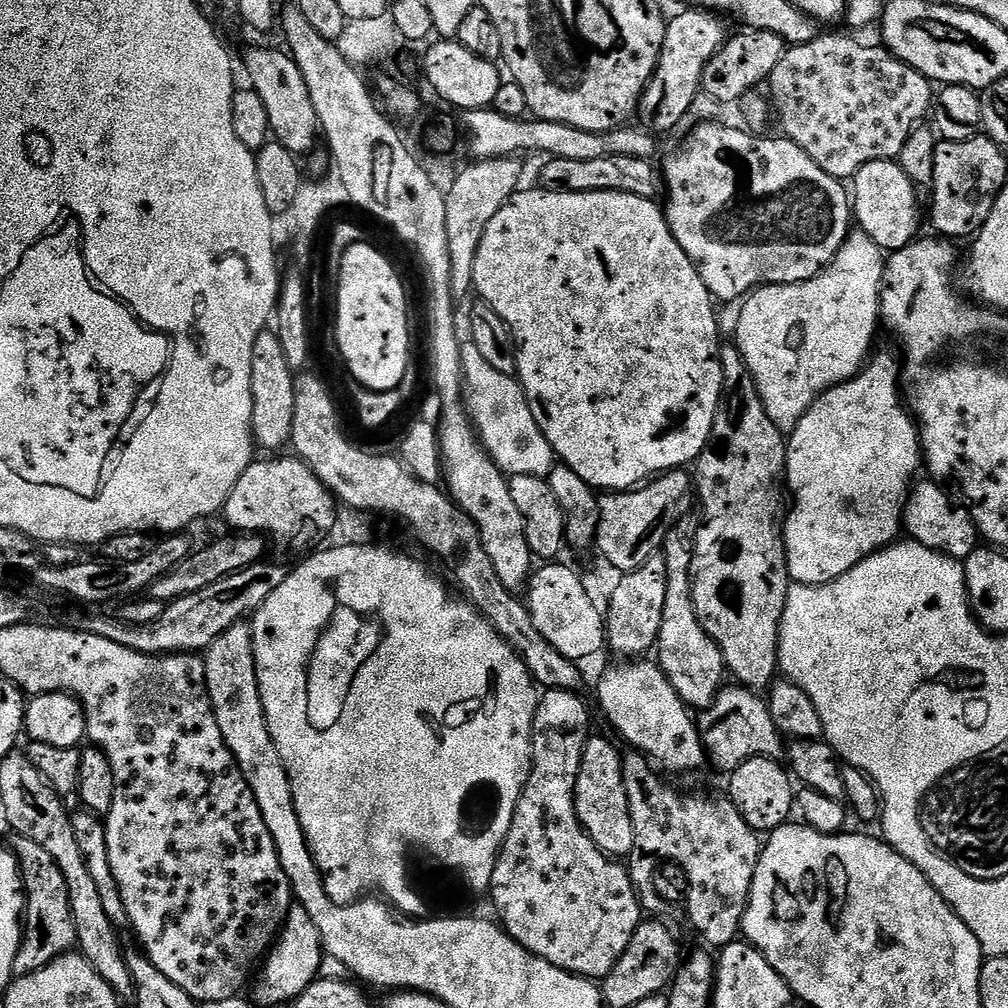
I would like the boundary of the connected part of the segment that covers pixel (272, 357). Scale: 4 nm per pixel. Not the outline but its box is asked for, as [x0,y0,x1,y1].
[250,330,297,454]

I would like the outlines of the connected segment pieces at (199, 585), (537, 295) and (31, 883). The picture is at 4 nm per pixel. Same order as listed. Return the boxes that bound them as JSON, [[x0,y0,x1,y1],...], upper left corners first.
[[150,532,266,602],[472,190,724,493],[14,836,77,968]]

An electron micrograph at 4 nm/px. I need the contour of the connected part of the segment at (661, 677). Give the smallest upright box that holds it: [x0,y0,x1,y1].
[596,658,706,773]

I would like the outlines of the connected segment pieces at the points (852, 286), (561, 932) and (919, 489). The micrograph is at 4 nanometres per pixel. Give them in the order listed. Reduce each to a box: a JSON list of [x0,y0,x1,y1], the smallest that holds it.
[[736,230,885,433],[490,688,642,982],[903,478,978,562]]

